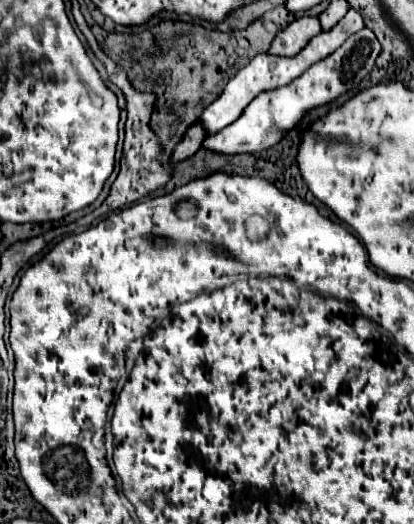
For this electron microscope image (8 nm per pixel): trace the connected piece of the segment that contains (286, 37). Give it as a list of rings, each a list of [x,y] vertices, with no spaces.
[[[303,16],[293,20],[279,36],[275,36],[269,54],[277,56],[295,56],[315,34],[321,32],[321,24],[317,16]]]

